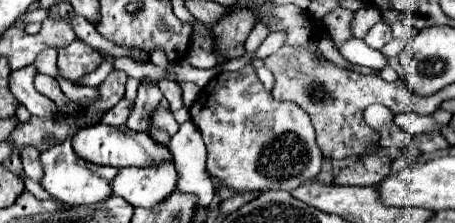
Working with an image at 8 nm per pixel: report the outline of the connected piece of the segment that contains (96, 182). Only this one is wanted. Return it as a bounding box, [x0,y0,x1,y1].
[40,130,118,205]

